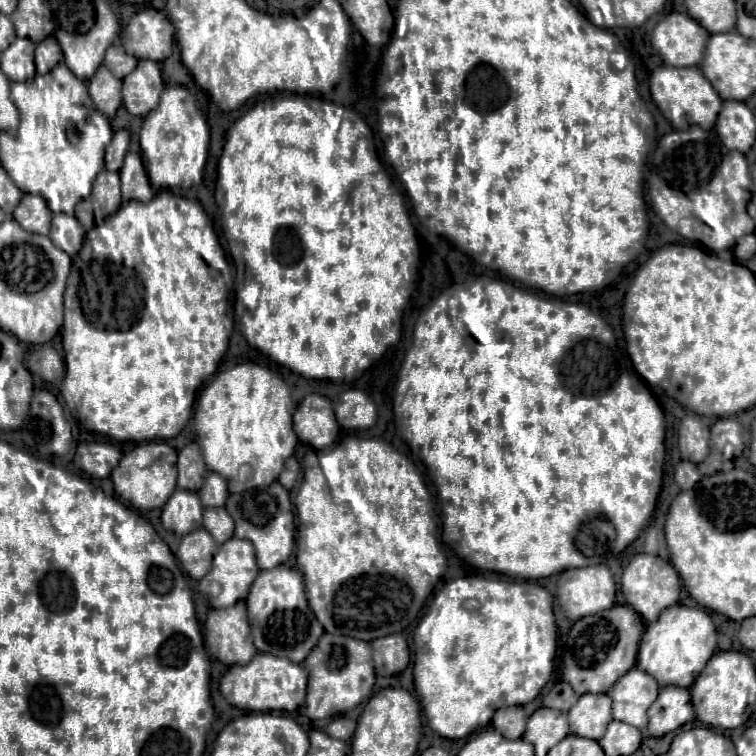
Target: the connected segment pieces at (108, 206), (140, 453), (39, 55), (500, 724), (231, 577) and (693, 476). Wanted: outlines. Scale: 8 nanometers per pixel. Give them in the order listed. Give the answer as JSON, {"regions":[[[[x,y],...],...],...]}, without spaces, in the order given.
{"regions":[[[[106,169],[98,173],[94,187],[92,187],[92,203],[94,203],[96,223],[102,223],[108,215],[118,211],[122,203],[118,173],[110,173]]],[[[150,441],[144,445],[137,445],[126,453],[118,467],[112,471],[112,483],[116,495],[120,495],[124,501],[130,501],[136,509],[152,511],[162,507],[170,493],[176,489],[176,449],[162,441]]],[[[46,37],[46,41],[38,43],[38,47],[36,47],[36,71],[40,75],[50,73],[58,63],[62,63],[62,59],[64,59],[62,49],[54,37]]],[[[504,707],[498,709],[492,717],[492,725],[506,739],[520,739],[526,729],[526,715],[522,707]]],[[[232,537],[230,541],[226,541],[224,545],[220,545],[218,553],[214,555],[214,563],[212,563],[212,569],[210,573],[200,581],[200,593],[208,599],[208,603],[214,607],[214,609],[224,609],[224,607],[230,607],[238,601],[244,601],[248,591],[250,591],[250,585],[252,581],[256,579],[258,575],[258,565],[256,565],[256,557],[254,557],[254,545],[246,539],[238,539],[238,537]]],[[[680,461],[680,463],[676,465],[676,475],[674,475],[674,479],[676,479],[678,487],[686,491],[686,489],[692,489],[692,487],[702,479],[702,475],[700,475],[700,471],[698,471],[698,467],[696,467],[694,463],[690,463],[690,461]]]]}

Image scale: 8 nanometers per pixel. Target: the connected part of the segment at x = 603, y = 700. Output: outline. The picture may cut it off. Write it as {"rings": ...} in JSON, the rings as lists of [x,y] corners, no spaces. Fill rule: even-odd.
{"rings":[[[582,695],[578,703],[568,711],[570,731],[578,737],[602,739],[606,725],[612,719],[612,701],[608,695]]]}

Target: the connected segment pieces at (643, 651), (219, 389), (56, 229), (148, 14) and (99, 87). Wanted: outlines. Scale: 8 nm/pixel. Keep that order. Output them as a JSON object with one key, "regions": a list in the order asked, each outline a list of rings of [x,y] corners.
{"regions":[[[[674,605],[670,609],[664,609],[662,617],[658,617],[654,625],[646,627],[638,651],[638,667],[650,673],[660,687],[666,685],[690,687],[714,651],[716,651],[716,627],[710,615],[702,609]]],[[[242,363],[219,371],[200,391],[194,411],[196,441],[202,447],[206,467],[228,481],[230,493],[270,485],[299,442],[292,427],[294,410],[290,389],[270,369]]],[[[58,213],[52,219],[52,227],[50,227],[50,239],[54,241],[54,245],[62,251],[66,251],[70,257],[74,257],[78,253],[78,249],[82,247],[84,241],[84,227],[78,223],[76,217],[70,217],[66,213]]],[[[156,9],[136,13],[122,33],[124,49],[138,59],[164,61],[172,53],[174,27],[168,17]]],[[[104,65],[88,81],[88,93],[94,101],[94,107],[112,119],[122,105],[122,81],[110,73]]]]}

